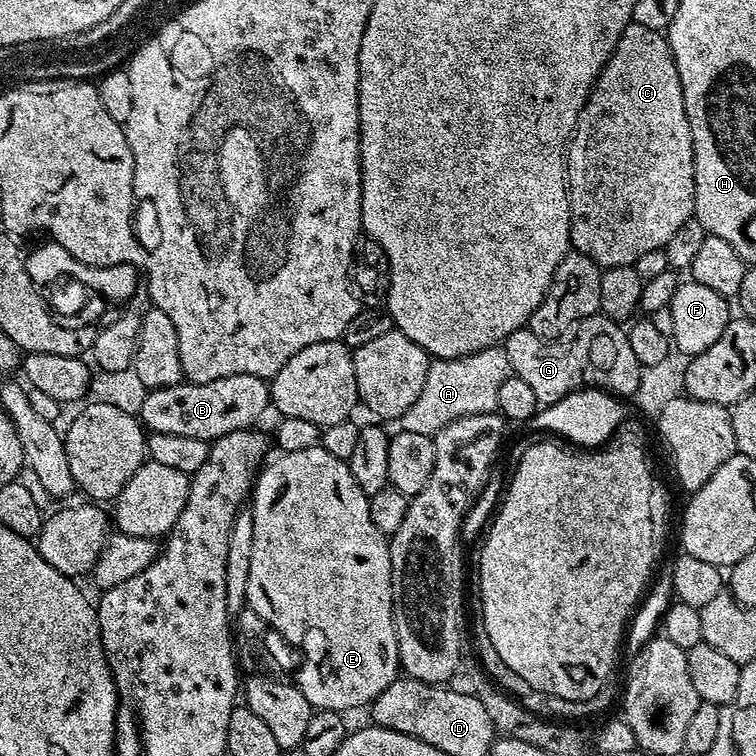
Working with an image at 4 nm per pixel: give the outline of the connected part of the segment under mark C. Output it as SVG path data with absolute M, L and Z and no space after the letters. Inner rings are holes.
M630 23L622 30L618 46L592 87L592 93L584 103L582 114L576 123L572 141L568 143L568 201L572 215L572 248L586 254L601 270L605 268L631 268L644 254L659 252L667 246L670 238L682 230L686 221L694 216L694 146L690 138L690 122L686 118L686 106L682 98L682 82L678 82L678 70L674 66L674 54L668 45L665 33L646 30L646 26Z

